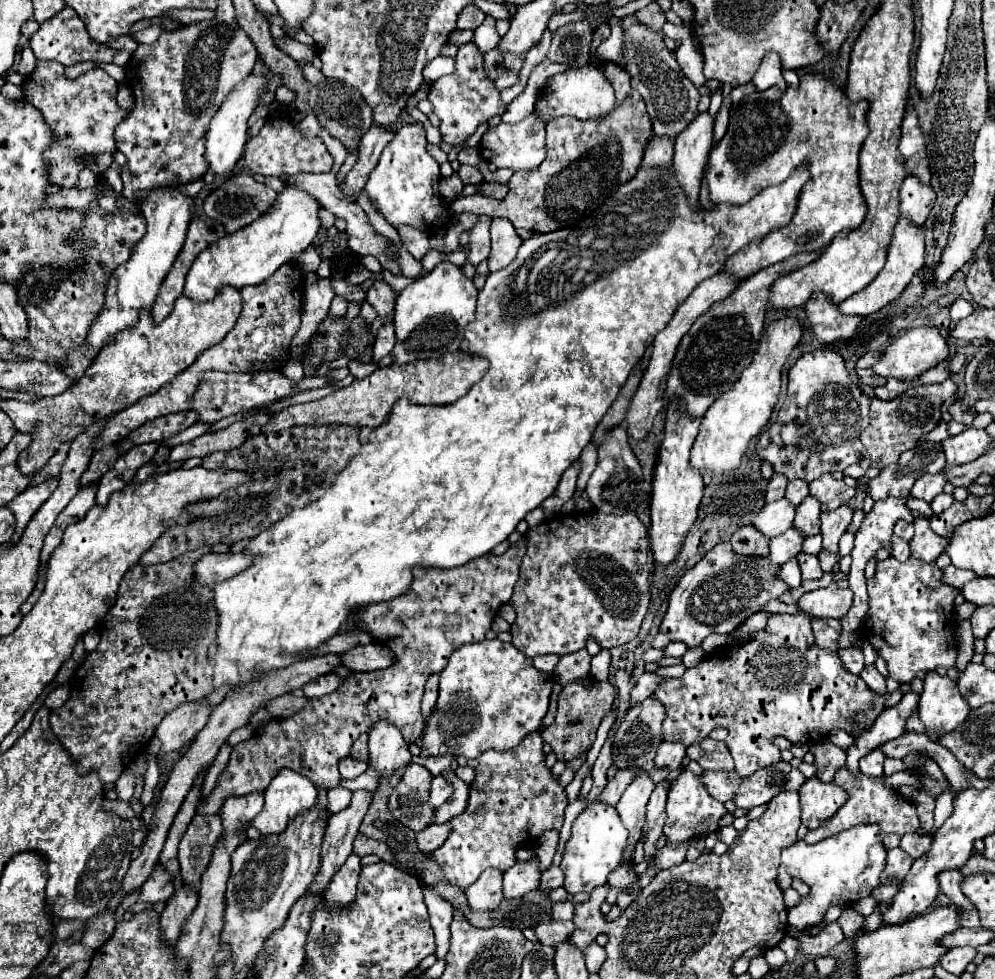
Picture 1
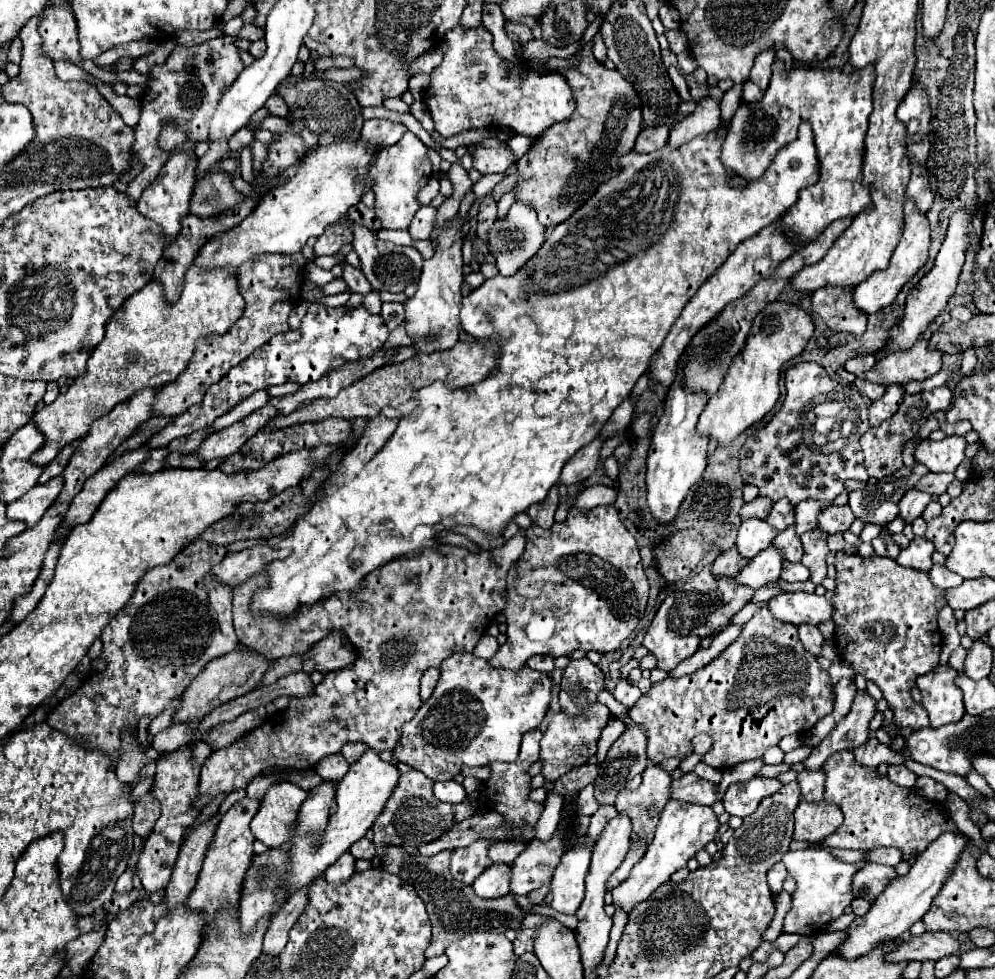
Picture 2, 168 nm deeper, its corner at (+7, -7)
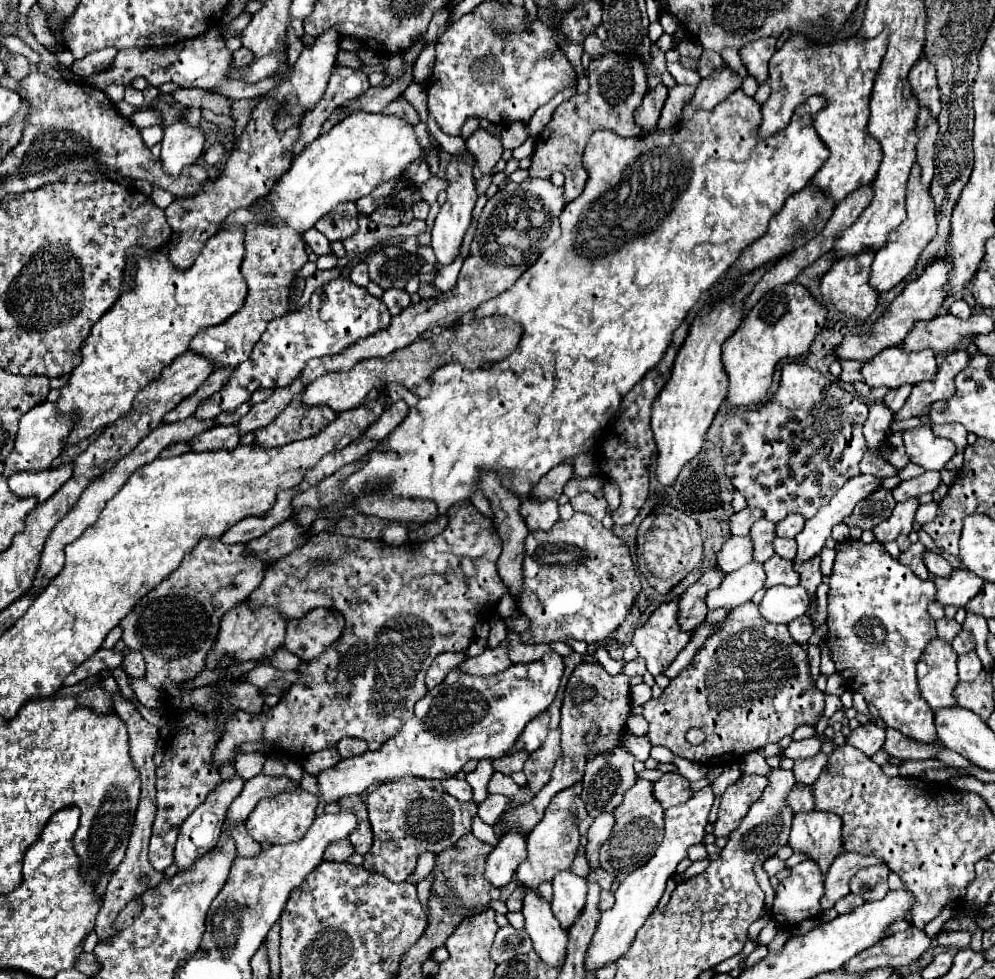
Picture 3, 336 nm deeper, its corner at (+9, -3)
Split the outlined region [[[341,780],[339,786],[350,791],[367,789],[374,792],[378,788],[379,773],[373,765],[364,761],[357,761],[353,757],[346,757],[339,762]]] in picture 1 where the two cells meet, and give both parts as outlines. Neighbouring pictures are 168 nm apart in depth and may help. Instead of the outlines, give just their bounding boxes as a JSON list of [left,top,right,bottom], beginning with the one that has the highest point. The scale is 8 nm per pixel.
[[339,757,368,780],[339,764,379,792]]

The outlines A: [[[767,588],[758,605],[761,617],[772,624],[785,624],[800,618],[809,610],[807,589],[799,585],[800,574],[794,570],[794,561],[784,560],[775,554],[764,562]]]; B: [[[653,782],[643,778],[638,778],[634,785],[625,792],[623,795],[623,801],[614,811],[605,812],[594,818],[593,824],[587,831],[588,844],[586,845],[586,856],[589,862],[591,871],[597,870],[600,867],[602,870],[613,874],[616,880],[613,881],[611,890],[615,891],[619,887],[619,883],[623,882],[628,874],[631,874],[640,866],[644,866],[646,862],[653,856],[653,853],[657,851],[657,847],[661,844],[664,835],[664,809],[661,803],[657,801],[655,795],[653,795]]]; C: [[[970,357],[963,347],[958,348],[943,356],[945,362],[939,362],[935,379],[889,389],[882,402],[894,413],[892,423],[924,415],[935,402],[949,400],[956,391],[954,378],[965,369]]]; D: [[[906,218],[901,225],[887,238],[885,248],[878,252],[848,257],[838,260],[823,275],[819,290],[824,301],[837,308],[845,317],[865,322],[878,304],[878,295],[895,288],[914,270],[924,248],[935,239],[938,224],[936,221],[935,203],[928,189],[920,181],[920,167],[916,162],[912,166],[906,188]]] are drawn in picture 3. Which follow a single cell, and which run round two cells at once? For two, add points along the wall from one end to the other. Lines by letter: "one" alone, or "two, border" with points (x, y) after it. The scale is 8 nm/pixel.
A: two, border (798, 585), (778, 584), (767, 589)
B: two, border (613, 811), (614, 823), (609, 837), (599, 848), (598, 866)
C: two, border (912, 385), (903, 405), (894, 413)
D: two, border (875, 253), (870, 263), (867, 283), (878, 294)

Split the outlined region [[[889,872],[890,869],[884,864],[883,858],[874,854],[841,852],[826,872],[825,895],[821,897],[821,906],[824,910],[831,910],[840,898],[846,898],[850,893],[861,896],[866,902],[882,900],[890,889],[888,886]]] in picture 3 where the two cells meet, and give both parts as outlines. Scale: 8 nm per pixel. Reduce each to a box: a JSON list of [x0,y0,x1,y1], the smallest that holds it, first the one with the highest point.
[[820,852,884,910],[850,863,890,902]]

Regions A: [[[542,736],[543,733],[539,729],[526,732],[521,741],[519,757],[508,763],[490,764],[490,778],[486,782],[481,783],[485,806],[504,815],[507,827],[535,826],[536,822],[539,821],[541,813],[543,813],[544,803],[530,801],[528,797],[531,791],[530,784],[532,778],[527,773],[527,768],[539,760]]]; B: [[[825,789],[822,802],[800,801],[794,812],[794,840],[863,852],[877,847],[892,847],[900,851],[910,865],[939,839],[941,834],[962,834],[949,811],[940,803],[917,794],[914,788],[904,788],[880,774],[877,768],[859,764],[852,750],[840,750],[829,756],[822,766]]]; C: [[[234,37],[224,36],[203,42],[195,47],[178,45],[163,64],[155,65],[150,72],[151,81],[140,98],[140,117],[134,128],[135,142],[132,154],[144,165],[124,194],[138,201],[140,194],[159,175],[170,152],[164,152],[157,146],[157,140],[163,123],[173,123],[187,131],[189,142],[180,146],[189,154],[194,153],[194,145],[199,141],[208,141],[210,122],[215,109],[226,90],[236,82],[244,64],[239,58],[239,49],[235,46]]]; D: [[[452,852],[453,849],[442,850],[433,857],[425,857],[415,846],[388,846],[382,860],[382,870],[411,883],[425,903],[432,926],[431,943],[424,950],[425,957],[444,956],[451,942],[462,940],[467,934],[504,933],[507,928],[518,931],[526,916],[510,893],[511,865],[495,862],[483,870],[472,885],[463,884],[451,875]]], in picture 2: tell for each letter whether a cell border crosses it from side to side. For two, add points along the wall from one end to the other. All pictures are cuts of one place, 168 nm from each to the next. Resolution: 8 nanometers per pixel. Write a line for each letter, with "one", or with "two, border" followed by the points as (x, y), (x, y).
A: one
B: two, border (822, 801), (832, 802), (843, 816), (840, 826), (822, 844)
C: one
D: two, border (472, 885), (473, 891), (484, 898), (494, 898), (509, 893)

